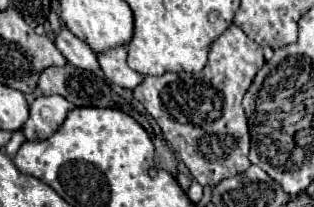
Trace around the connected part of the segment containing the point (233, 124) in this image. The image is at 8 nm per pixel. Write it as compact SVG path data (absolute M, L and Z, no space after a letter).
M232 25L214 41L208 65L200 73L164 73L162 77L144 77L144 81L134 89L134 99L138 99L156 119L164 139L180 155L182 163L202 187L214 187L222 179L244 173L250 167L250 133L242 109L242 97L250 89L262 65L262 47L246 37L240 27Z

